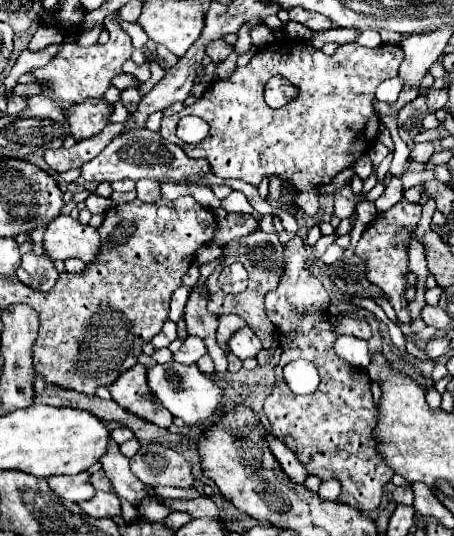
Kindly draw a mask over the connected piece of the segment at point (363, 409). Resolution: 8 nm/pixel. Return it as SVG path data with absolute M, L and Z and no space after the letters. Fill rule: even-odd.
M300 236L290 238L284 244L284 272L282 278L278 282L278 288L270 290L266 294L266 314L268 318L280 328L280 346L282 346L282 356L278 366L274 368L276 372L276 386L272 390L272 394L266 398L264 402L264 412L270 420L270 432L284 440L284 444L288 444L288 448L296 454L296 458L306 466L308 474L318 476L320 480L328 480L332 476L340 478L342 482L342 494L338 496L338 502L348 504L356 510L376 510L380 506L382 494L384 494L384 486L392 480L394 472L392 468L386 464L384 456L378 452L378 440L374 438L374 428L378 424L378 410L372 402L372 392L370 392L370 378L366 374L366 370L362 368L352 368L350 364L346 364L344 360L340 360L334 354L334 340L342 334L348 336L356 336L356 338L370 338L370 326L366 320L356 320L356 318L340 318L340 326L334 326L326 312L328 312L328 292L324 290L324 286L320 284L320 280L316 276L312 276L312 272L308 272L306 268L308 262L308 246L304 244L304 240ZM304 358L308 362L312 362L318 368L320 374L320 386L316 388L316 392L312 392L310 396L298 396L294 394L282 376L282 368L292 362Z

